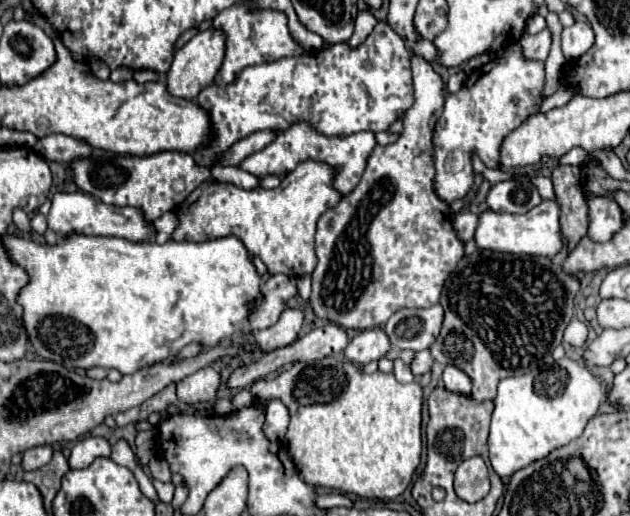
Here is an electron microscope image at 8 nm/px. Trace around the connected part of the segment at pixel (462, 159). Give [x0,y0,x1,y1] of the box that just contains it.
[433,44,545,202]

